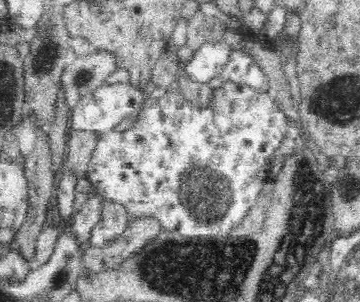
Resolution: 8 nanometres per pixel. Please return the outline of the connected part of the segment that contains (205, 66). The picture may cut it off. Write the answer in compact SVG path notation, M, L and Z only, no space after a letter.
M206 41L193 52L190 62L183 66L182 71L193 82L208 84L219 77L224 65L230 60L231 47L224 43Z

